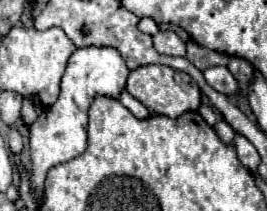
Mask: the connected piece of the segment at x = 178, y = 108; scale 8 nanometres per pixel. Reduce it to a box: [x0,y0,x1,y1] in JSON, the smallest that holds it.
[127,64,201,118]

